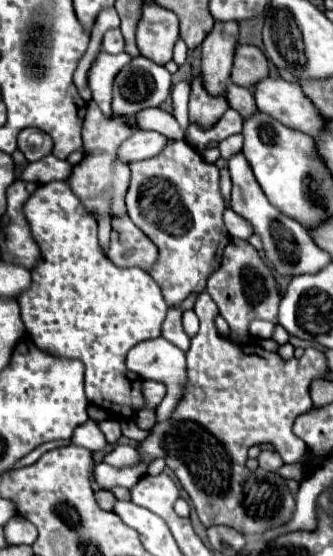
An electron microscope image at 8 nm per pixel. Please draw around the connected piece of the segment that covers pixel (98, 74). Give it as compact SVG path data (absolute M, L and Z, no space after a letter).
M99 51L95 57L87 79L89 79L89 89L93 91L93 101L99 105L105 117L111 117L111 85L115 75L131 63L131 55L121 53L121 55L109 55L105 51Z

